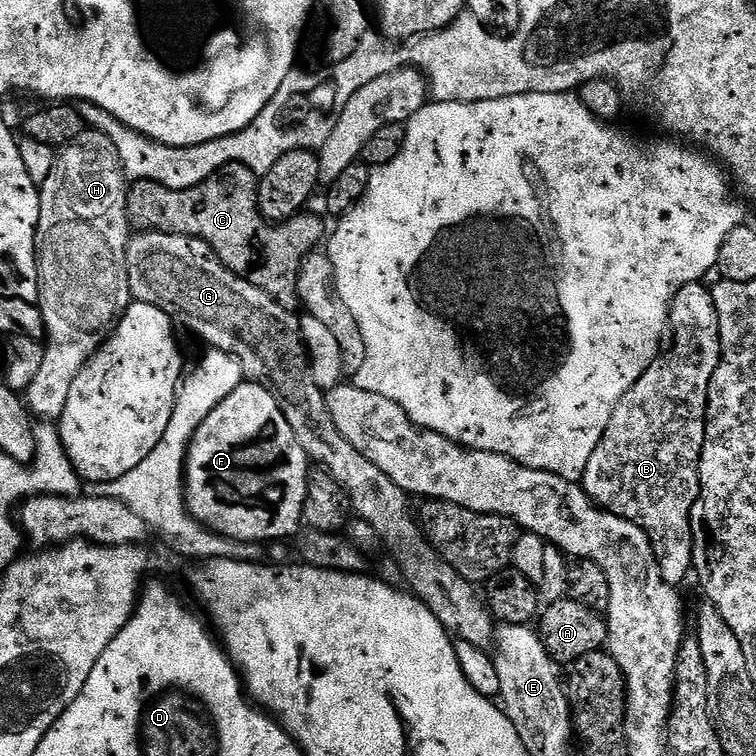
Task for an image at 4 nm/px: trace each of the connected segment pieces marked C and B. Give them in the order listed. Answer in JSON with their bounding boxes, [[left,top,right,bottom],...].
[[128,164,326,310],[582,283,720,586]]

